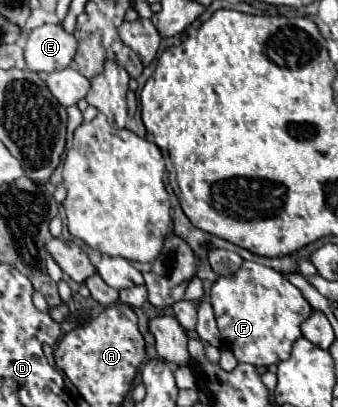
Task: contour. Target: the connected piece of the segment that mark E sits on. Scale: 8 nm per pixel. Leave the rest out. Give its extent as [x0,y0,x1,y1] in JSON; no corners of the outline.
[25,24,77,72]

